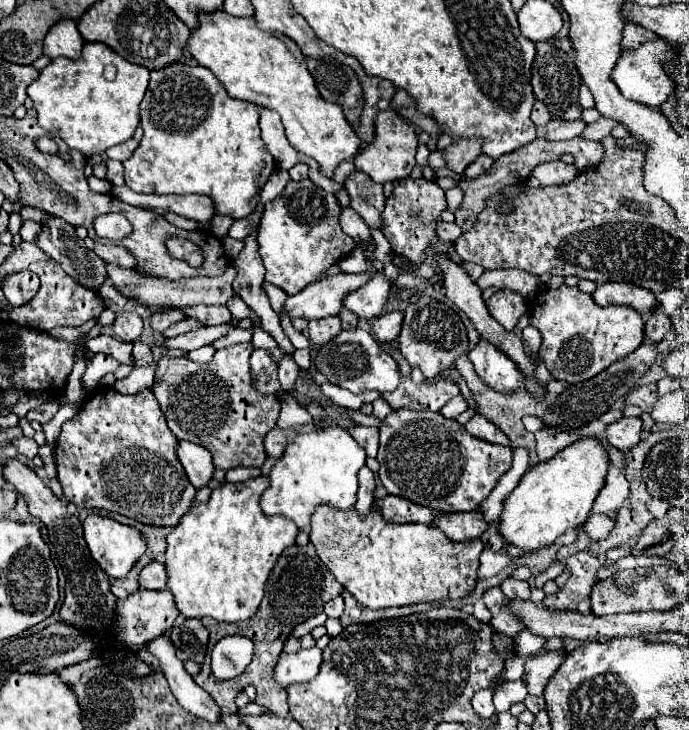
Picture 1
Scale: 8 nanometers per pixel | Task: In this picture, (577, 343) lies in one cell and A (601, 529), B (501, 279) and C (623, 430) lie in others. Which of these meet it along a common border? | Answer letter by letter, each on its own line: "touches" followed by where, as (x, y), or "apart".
A: apart
B: touches (536, 294)
C: apart

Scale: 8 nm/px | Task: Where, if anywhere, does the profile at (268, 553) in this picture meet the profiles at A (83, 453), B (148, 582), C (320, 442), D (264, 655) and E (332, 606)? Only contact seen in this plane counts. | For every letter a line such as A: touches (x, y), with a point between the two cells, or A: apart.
A: touches (184, 515)
B: touches (165, 575)
C: touches (277, 515)
D: touches (263, 591)
E: apart

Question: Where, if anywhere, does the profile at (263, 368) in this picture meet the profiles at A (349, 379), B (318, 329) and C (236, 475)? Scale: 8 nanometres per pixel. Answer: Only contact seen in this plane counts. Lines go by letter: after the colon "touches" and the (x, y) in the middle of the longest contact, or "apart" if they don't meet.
A: apart
B: apart
C: apart

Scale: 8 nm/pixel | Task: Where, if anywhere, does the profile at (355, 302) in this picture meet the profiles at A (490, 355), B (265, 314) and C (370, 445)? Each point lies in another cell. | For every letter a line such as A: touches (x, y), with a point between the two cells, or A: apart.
A: apart
B: apart
C: apart

